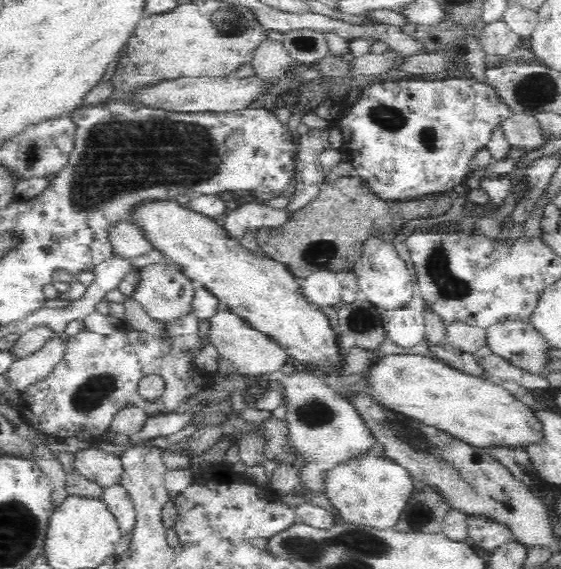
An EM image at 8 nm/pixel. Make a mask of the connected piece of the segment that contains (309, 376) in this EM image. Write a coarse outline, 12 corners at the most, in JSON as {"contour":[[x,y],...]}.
{"contour":[[310,371],[284,385],[299,485],[376,444],[348,399]]}

